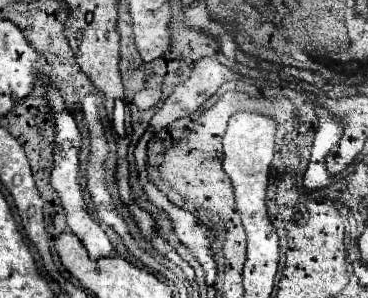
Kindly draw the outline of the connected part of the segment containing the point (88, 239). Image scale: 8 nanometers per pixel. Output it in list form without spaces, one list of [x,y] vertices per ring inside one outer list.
[[[53,107],[53,117],[63,123],[63,161],[59,163],[59,159],[55,155],[55,169],[51,173],[51,183],[57,189],[57,193],[61,197],[61,205],[67,213],[67,227],[85,243],[91,259],[93,257],[109,257],[109,255],[113,255],[113,245],[109,241],[109,237],[105,235],[105,231],[101,229],[101,225],[89,215],[85,199],[83,199],[83,189],[79,185],[79,151],[81,151],[79,127],[77,127],[73,115],[69,115],[69,119],[65,119],[65,115],[61,115],[61,111],[57,111],[57,107]]]

